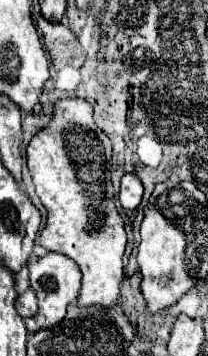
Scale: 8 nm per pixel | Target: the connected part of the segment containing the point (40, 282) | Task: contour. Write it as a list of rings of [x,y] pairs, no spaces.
[[[48,252],[46,256],[36,258],[34,262],[30,260],[28,268],[30,268],[30,286],[32,286],[32,290],[36,292],[36,298],[38,298],[38,314],[26,320],[26,328],[30,332],[42,330],[42,328],[52,328],[64,318],[66,306],[70,302],[76,302],[76,298],[78,298],[80,282],[82,282],[80,268],[68,256],[56,254],[56,252]]]

